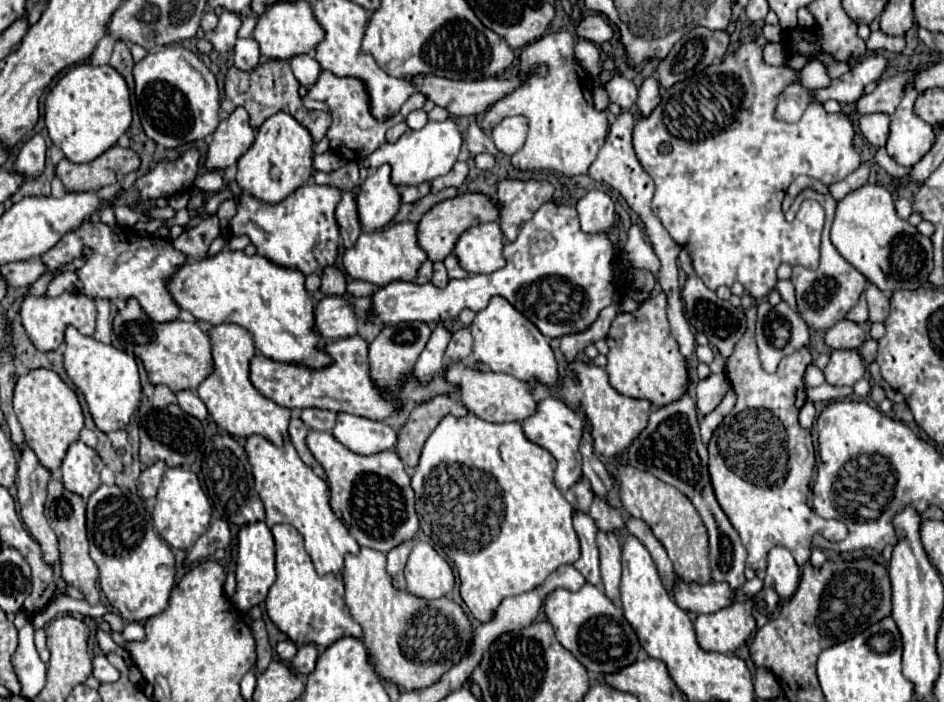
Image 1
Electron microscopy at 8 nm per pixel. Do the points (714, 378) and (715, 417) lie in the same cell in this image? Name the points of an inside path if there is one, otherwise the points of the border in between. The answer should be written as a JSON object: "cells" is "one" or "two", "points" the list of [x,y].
{"cells":"two","points":[[699,417],[708,415],[713,411],[730,391],[731,387]]}

